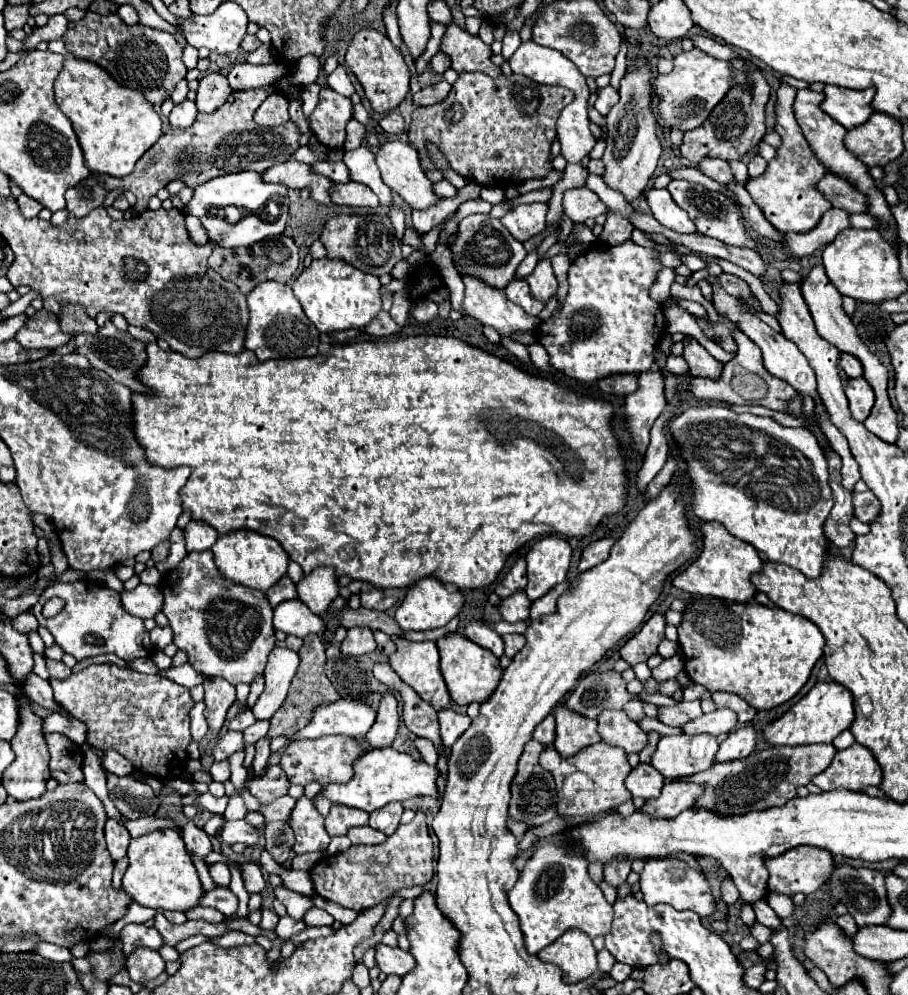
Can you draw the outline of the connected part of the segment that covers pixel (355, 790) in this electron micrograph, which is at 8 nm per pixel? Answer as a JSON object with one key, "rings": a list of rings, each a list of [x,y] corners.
{"rings":[[[384,747],[384,749],[372,749],[368,755],[360,757],[354,765],[356,775],[352,777],[352,781],[348,783],[332,783],[326,785],[320,793],[320,797],[326,797],[332,803],[344,803],[348,807],[356,807],[362,811],[376,811],[382,809],[384,805],[392,803],[392,801],[406,801],[418,795],[428,795],[434,799],[440,799],[438,793],[438,777],[440,777],[440,769],[434,765],[428,765],[426,761],[416,761],[414,757],[410,757],[408,753],[398,753],[392,747]]]}

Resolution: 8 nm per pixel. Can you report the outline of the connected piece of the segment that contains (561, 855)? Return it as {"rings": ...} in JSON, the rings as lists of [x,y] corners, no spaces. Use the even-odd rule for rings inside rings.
{"rings":[[[540,845],[528,859],[516,885],[508,891],[508,903],[520,919],[528,953],[538,955],[554,943],[564,931],[578,927],[592,939],[608,935],[612,923],[612,905],[604,899],[598,885],[588,875],[588,859],[580,845]]]}

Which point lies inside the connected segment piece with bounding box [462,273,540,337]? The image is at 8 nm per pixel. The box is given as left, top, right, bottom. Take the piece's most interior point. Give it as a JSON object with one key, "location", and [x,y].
{"location":[490,306]}

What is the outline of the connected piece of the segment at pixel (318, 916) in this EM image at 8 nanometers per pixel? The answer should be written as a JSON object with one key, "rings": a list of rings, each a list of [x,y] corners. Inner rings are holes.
{"rings":[[[312,907],[312,909],[308,909],[306,915],[304,915],[304,923],[306,923],[306,925],[314,925],[314,927],[320,927],[320,925],[328,925],[328,927],[330,927],[330,925],[334,923],[334,917],[332,917],[330,913],[322,911],[322,909]]]}

